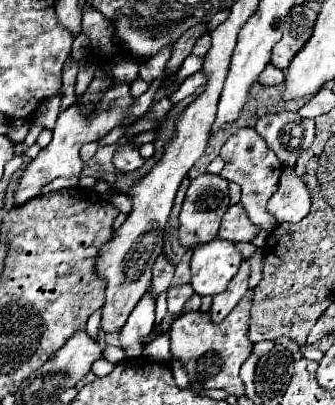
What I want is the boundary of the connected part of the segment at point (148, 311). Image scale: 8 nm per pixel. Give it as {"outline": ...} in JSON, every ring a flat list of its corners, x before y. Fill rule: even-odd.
{"outline":[[146,292,144,298,138,302,134,312,130,314,128,322,120,330,120,348,124,350,126,358,140,358,144,350,144,340,154,326,154,300]]}

